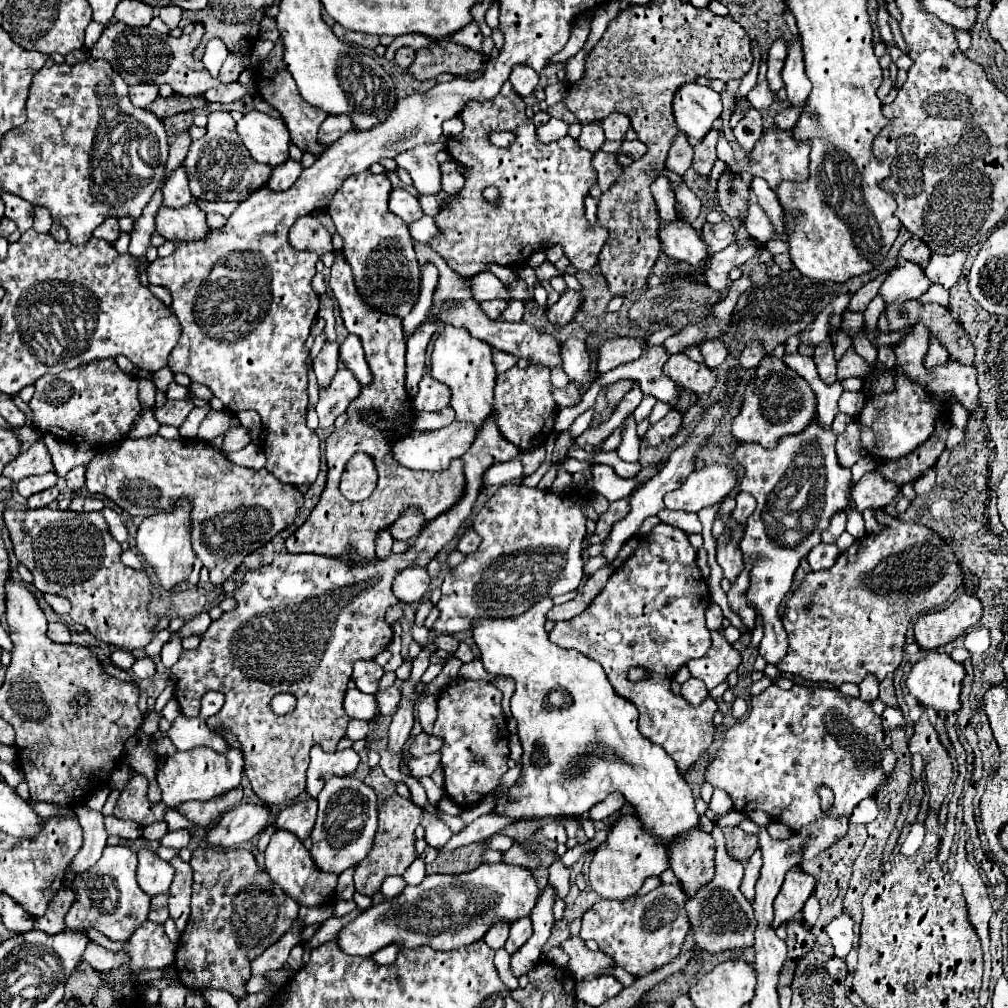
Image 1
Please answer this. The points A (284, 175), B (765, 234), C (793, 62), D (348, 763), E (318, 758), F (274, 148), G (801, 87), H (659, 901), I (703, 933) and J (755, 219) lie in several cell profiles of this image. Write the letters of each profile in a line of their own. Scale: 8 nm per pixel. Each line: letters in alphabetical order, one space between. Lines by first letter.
A
B J
C G
D E
F
H
I

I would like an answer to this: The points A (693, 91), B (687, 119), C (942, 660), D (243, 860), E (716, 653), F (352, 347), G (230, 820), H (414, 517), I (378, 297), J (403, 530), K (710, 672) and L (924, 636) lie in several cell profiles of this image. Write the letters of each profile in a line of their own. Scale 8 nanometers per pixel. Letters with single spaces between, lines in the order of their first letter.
A B
C
D
E K
F
G
H J
I
L

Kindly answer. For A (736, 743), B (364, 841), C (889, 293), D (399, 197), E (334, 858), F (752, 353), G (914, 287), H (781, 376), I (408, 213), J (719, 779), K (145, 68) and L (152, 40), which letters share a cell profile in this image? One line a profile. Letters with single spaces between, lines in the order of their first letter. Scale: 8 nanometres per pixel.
A J
B E
C G
D I
F
H
K L

